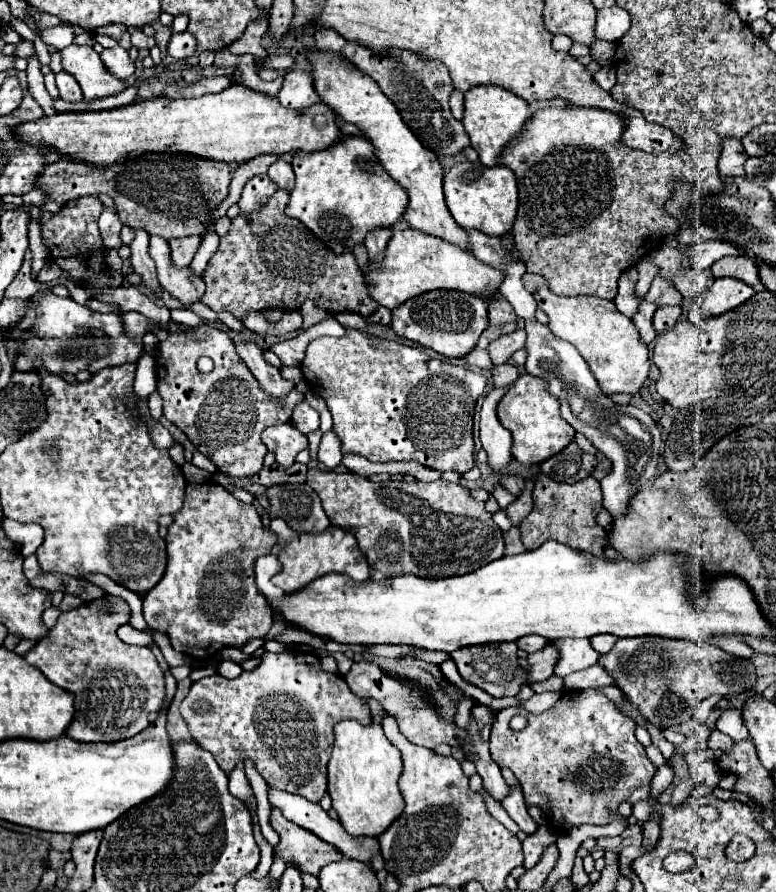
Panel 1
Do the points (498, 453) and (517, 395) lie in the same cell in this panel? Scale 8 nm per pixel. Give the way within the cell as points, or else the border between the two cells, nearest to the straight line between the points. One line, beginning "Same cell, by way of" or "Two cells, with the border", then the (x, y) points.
Two cells, with the border (510, 386), (510, 389), (505, 393), (497, 407), (497, 415), (503, 427), (511, 432), (511, 453), (514, 458)

